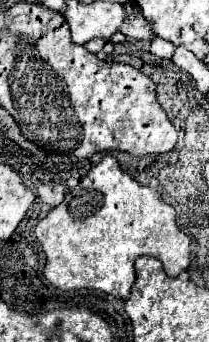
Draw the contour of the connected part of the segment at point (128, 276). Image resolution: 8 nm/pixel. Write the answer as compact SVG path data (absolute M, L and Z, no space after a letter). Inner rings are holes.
M105 155L99 165L95 165L89 175L81 181L75 191L69 191L63 203L49 211L49 215L37 223L35 237L43 245L47 257L43 275L61 291L75 289L97 289L113 297L129 297L129 291L135 283L135 259L139 255L155 257L163 263L163 269L169 277L177 277L189 267L189 245L191 239L177 227L175 209L163 203L161 195L145 185L139 185L131 179L117 163L115 157Z

